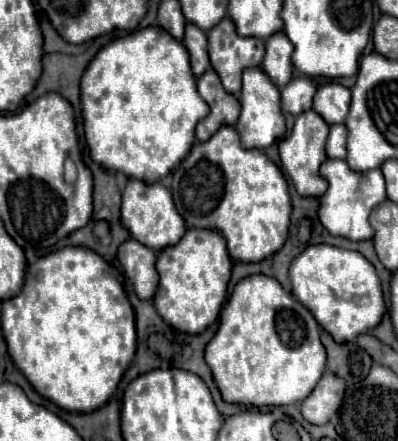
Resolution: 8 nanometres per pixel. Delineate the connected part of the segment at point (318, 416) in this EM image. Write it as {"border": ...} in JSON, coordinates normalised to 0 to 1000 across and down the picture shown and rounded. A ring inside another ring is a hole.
{"border":[[[832,841],[812,846],[807,864],[786,882],[786,891],[756,914],[756,941],[786,964],[812,964],[827,955],[837,937],[857,923],[867,891],[867,864]]]}

